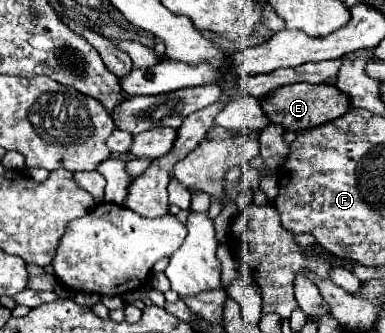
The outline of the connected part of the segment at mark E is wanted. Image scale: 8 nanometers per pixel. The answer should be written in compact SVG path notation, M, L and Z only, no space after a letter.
M294 83L276 89L262 101L262 109L268 119L286 131L302 131L310 127L318 127L342 117L350 109L350 99L346 93L338 91L334 85L310 85L310 83Z

